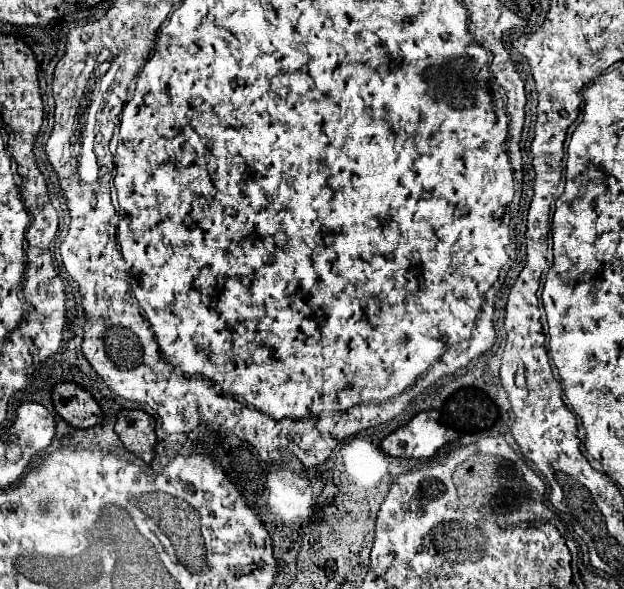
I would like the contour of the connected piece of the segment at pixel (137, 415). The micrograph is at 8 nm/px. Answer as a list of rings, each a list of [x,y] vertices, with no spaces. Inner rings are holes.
[[[122,409],[118,413],[114,431],[128,451],[138,455],[144,463],[150,463],[154,459],[154,445],[156,445],[154,425],[156,425],[154,417],[150,417],[146,411]]]

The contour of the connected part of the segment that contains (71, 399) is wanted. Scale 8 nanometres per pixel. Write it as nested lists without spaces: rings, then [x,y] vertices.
[[[56,383],[52,387],[54,411],[72,427],[88,429],[102,421],[102,411],[94,397],[76,383]]]

